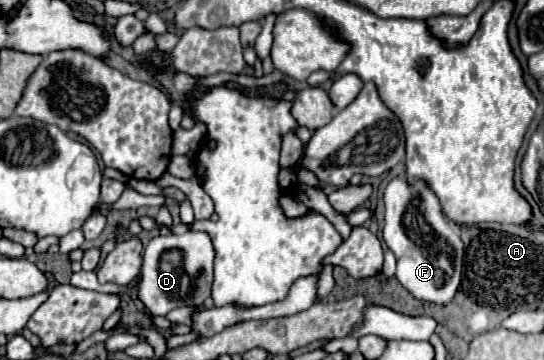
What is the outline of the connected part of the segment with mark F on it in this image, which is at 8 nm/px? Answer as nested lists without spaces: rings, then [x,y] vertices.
[[[393,179],[387,185],[383,239],[397,257],[395,277],[415,299],[445,305],[455,297],[461,285],[465,257],[459,225],[443,215],[439,199],[423,181],[409,185],[405,179]]]

